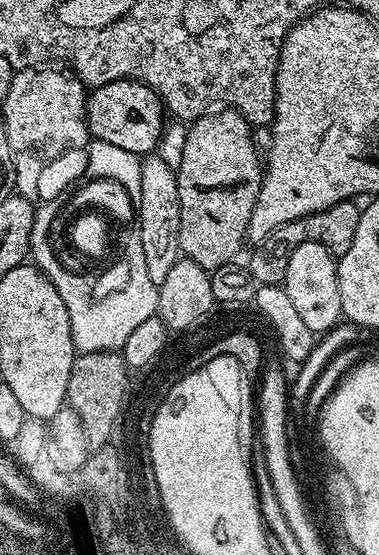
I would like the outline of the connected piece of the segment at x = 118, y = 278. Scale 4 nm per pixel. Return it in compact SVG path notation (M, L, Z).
M43 236L39 238L39 269L58 287L66 311L70 311L70 331L72 342L77 350L86 353L107 353L123 350L126 339L146 319L157 316L156 304L160 290L146 271L146 251L138 248L135 236L128 236L123 245L121 258L111 268L111 272L98 279L77 281L58 267L58 262L49 255L50 242Z

